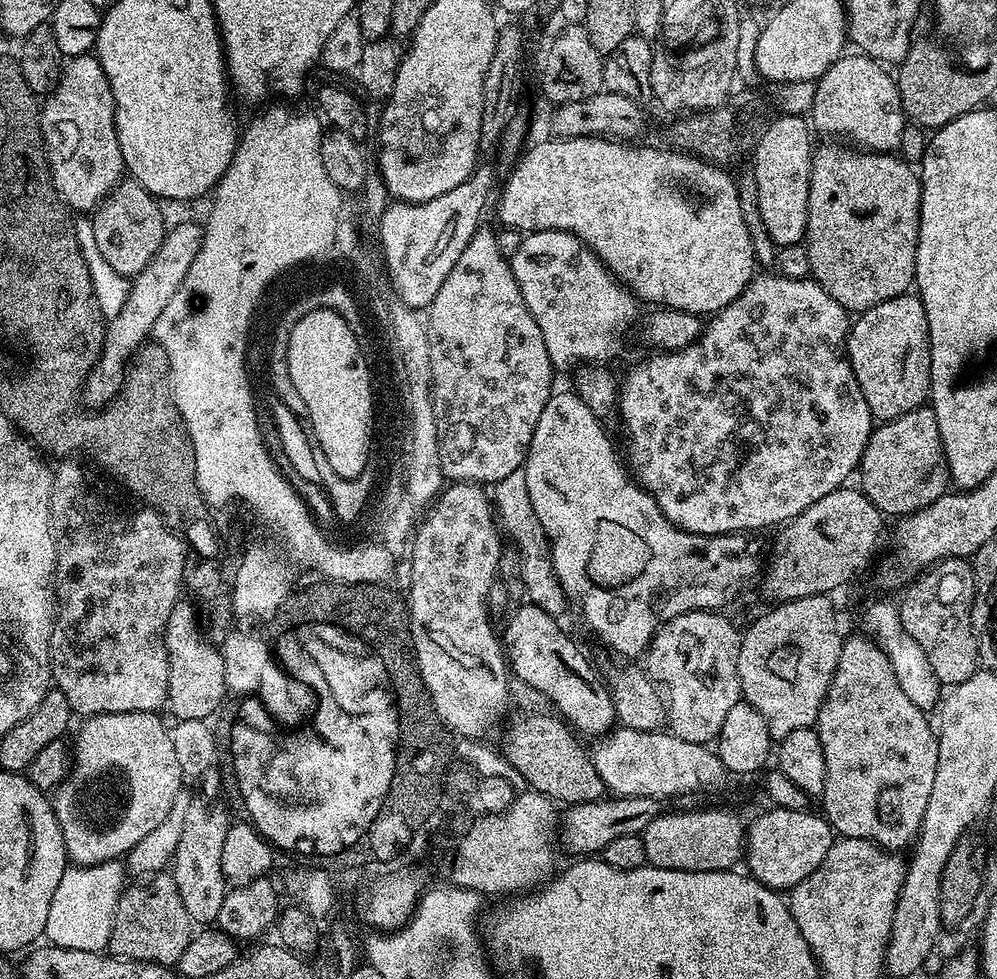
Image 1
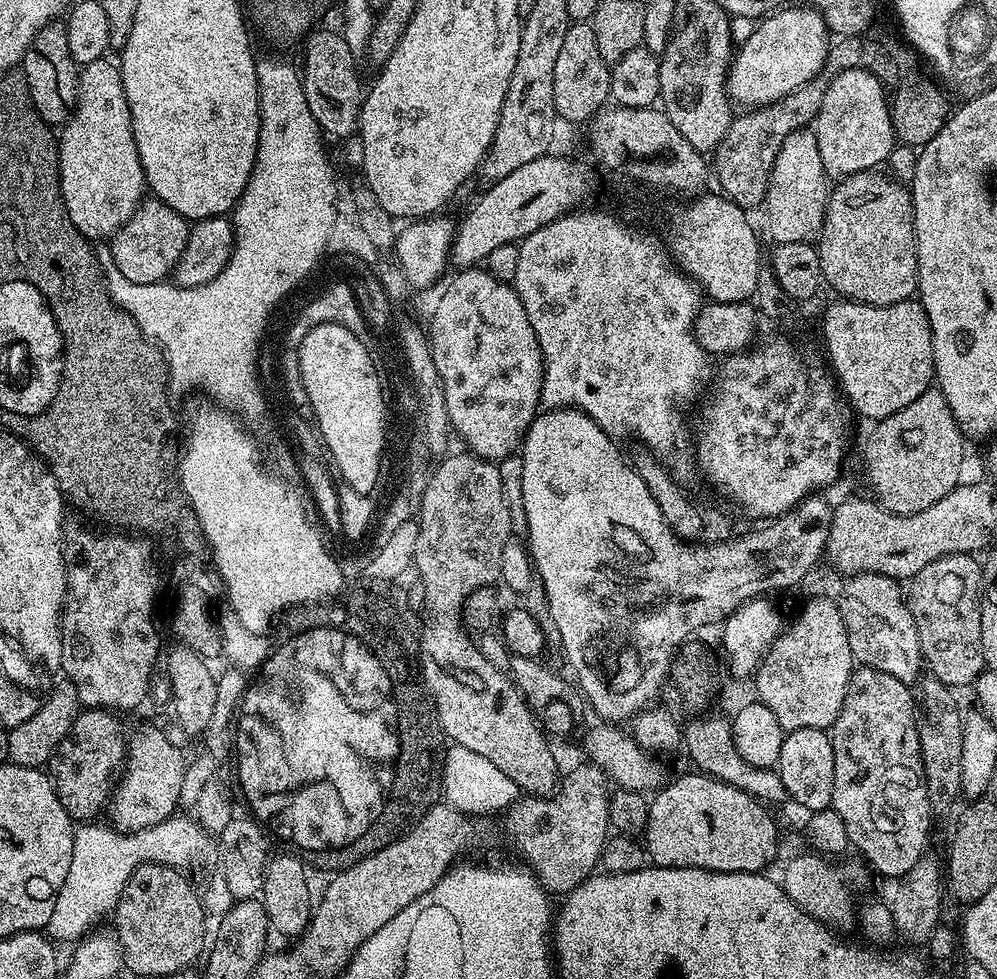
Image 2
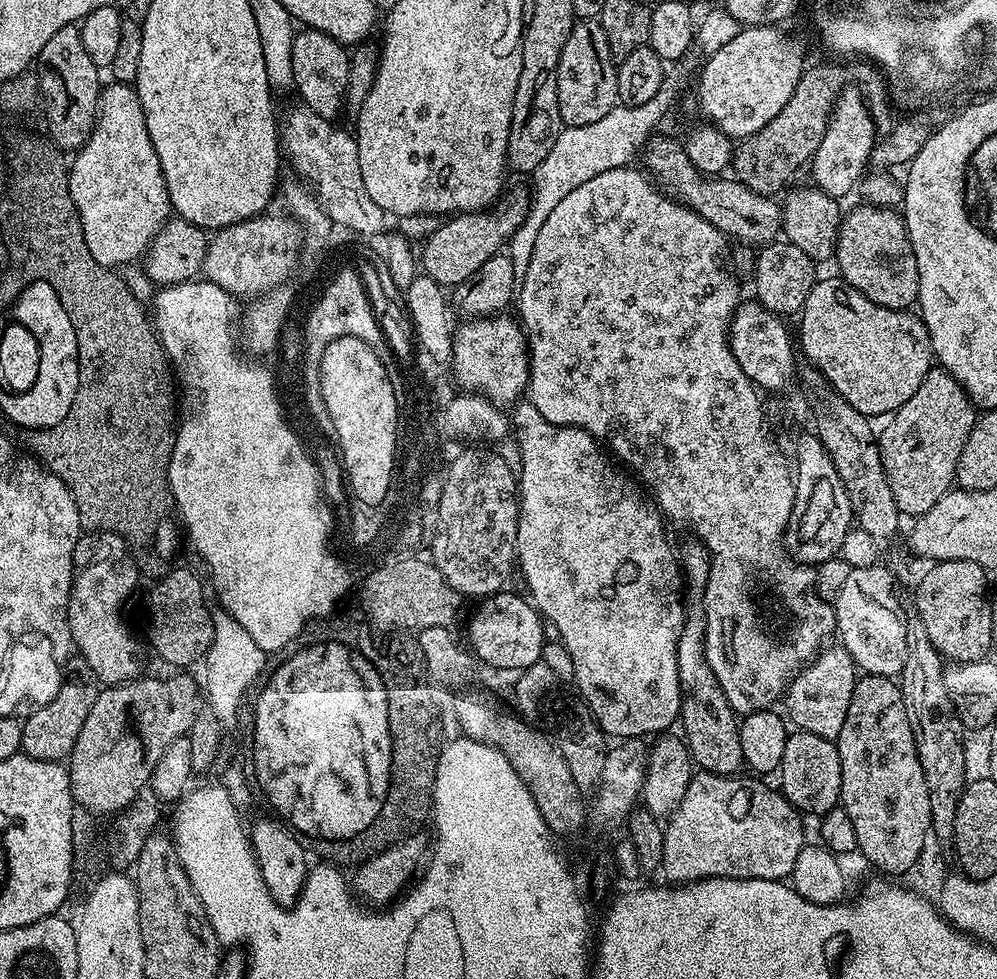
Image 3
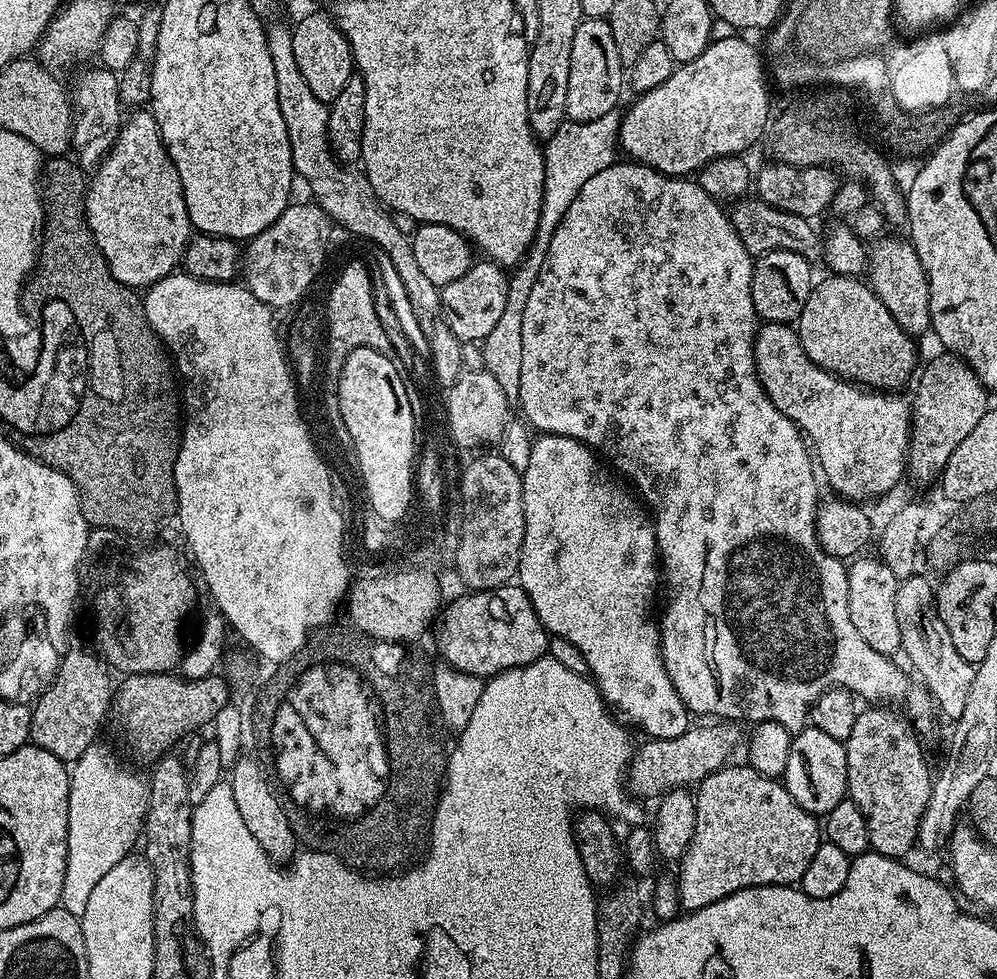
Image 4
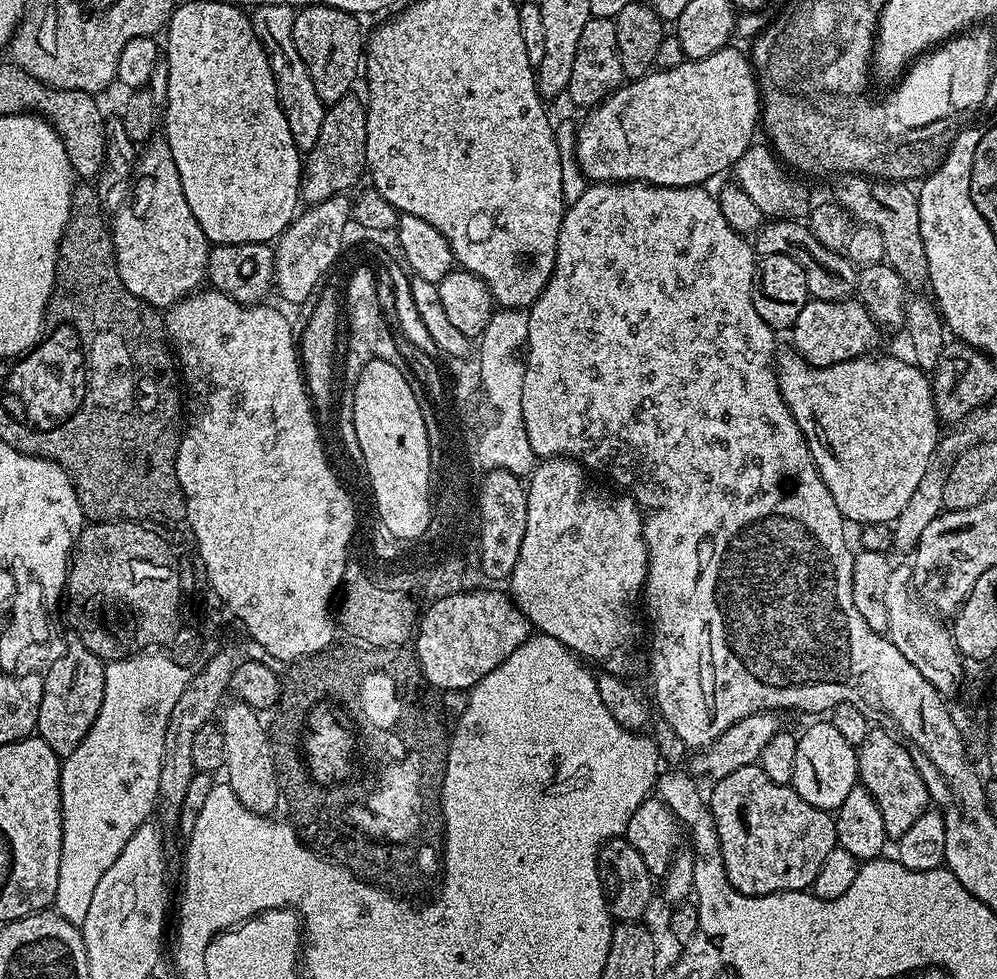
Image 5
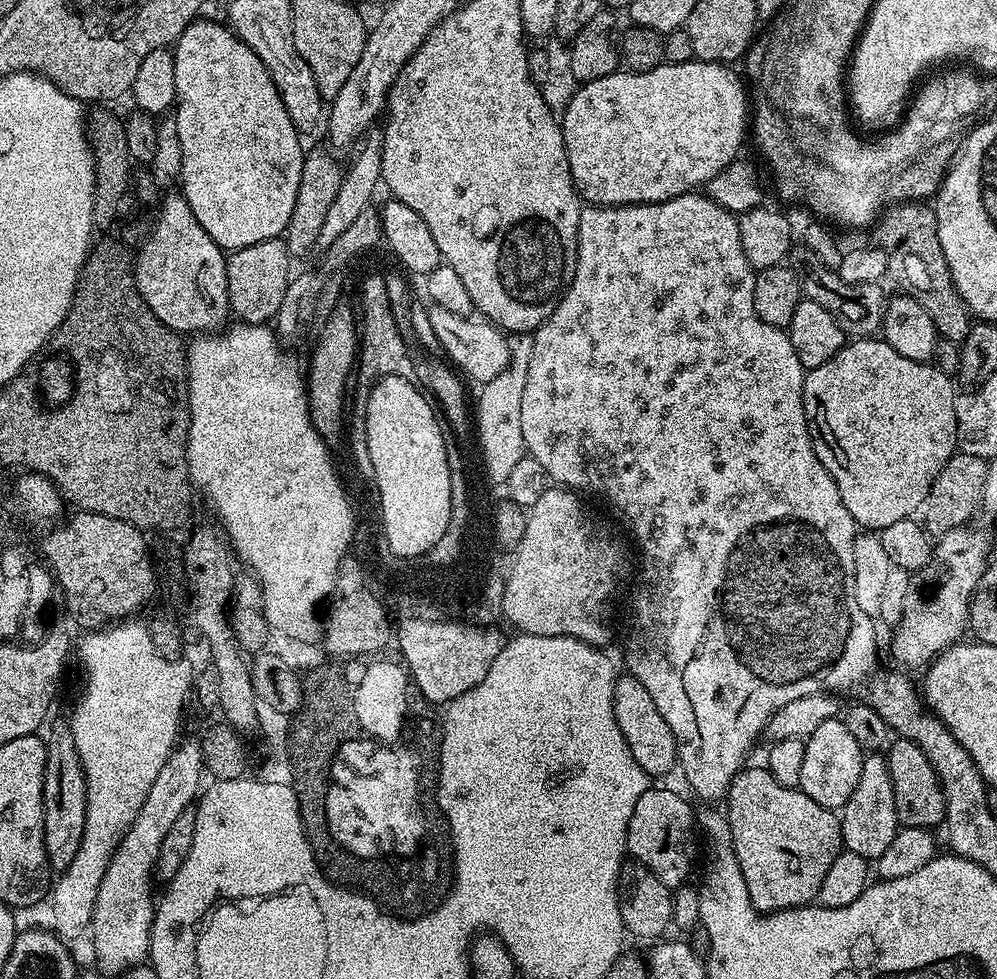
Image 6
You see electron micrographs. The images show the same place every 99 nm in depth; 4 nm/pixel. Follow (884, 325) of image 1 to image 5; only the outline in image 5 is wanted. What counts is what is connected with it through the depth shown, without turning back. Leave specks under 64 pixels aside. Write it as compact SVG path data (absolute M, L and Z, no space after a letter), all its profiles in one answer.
M812 298L806 306L802 306L802 314L798 314L792 323L791 347L800 353L802 359L814 366L830 366L871 353L875 349L872 347L880 340L880 332L881 325L872 319L860 300L852 298L845 302Z

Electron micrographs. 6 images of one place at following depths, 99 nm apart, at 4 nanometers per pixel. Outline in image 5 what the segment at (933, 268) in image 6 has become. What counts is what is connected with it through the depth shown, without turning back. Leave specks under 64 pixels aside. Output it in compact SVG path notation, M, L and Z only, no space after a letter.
M843 173L831 181L833 201L843 207L848 214L860 224L872 224L882 230L882 242L886 242L884 260L895 270L911 289L920 290L928 284L928 262L926 246L922 242L922 226L918 222L919 195L915 189L901 181L877 181L878 191L884 192L880 201L864 200L864 192L860 189L863 176L859 173Z

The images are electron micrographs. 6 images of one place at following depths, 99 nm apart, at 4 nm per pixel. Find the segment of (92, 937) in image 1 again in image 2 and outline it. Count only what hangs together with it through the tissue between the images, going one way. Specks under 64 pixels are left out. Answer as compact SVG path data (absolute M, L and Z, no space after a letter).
M173 814L158 822L158 826L137 832L121 832L111 826L103 828L100 822L81 823L75 829L70 871L66 873L66 882L62 882L62 890L58 890L58 902L54 902L54 914L50 914L47 935L56 942L83 940L107 912L108 915L115 913L122 890L139 864L165 864L188 870L195 860L202 859L208 848L209 833L191 815L180 815Z

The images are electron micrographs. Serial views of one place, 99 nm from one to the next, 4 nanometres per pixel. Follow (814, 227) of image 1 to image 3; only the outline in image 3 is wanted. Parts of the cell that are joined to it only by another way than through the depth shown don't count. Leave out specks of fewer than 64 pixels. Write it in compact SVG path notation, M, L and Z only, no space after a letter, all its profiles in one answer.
M863 207L854 209L849 216L847 213L840 221L834 255L834 263L840 267L839 279L875 304L911 309L920 294L920 275L904 217L896 208Z

